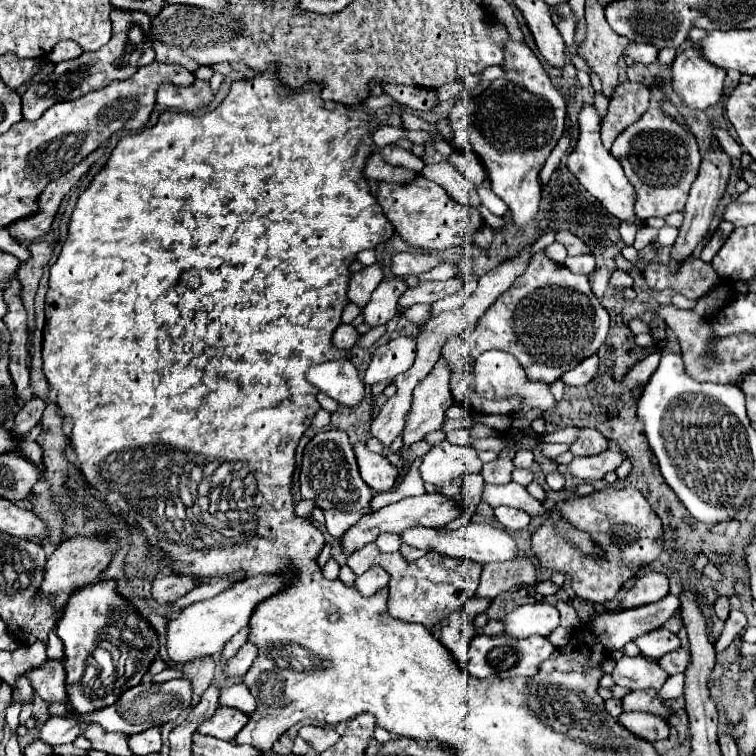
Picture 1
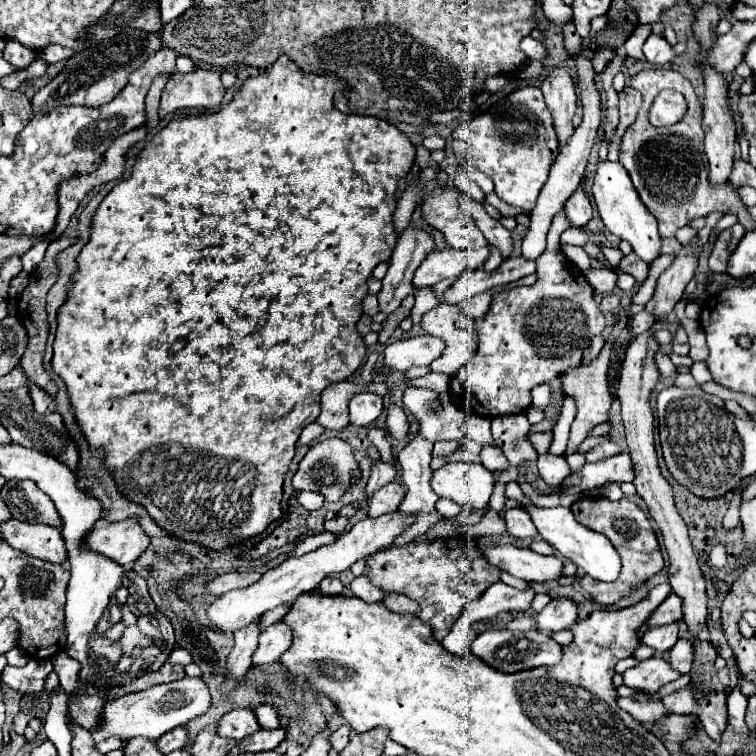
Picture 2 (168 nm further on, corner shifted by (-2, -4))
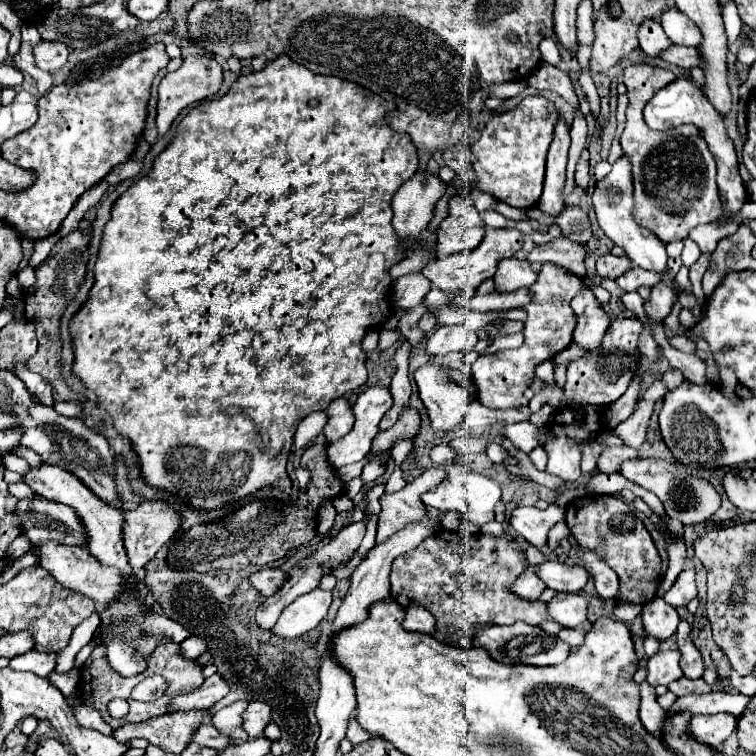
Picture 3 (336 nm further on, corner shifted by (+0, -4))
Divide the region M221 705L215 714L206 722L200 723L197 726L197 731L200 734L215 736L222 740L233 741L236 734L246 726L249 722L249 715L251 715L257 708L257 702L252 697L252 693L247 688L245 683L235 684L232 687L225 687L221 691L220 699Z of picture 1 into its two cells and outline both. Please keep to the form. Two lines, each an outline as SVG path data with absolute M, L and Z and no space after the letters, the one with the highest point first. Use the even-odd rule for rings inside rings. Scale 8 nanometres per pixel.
M245 683L222 689L219 701L221 705L236 708L246 715L251 715L257 708L257 702Z
M220 705L215 714L197 726L200 734L215 736L222 740L233 741L236 734L249 722L249 715L233 707Z

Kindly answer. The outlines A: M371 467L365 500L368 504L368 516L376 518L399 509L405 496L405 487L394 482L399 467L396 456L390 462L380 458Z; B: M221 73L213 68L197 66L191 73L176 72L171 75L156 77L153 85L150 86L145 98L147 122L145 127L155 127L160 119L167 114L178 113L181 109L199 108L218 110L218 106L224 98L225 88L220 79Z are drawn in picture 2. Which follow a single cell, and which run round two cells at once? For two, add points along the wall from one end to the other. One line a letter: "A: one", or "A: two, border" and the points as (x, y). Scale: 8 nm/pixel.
A: two, border (393, 481), (381, 485), (366, 499)
B: two, border (169, 75), (165, 86), (161, 90), (157, 105), (157, 115), (160, 118)

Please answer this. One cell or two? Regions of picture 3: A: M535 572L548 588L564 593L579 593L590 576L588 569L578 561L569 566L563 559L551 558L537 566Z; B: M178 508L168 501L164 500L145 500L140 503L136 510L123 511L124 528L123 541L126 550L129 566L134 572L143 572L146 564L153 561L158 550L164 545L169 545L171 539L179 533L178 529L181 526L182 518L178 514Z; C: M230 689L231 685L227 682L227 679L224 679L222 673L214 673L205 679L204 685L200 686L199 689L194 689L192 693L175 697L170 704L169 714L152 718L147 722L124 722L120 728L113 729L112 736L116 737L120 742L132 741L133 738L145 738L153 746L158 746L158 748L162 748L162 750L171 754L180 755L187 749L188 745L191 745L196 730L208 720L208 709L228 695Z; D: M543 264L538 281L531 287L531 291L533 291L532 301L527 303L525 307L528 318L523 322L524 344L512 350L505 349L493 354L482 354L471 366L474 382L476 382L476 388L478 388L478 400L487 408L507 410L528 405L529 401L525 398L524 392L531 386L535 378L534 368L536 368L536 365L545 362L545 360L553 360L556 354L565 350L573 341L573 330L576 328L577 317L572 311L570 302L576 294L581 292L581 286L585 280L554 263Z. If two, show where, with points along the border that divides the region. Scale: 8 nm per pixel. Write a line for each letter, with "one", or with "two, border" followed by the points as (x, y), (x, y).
A: one
B: one
C: two, border (207, 710), (192, 708), (181, 712), (169, 713)
D: one

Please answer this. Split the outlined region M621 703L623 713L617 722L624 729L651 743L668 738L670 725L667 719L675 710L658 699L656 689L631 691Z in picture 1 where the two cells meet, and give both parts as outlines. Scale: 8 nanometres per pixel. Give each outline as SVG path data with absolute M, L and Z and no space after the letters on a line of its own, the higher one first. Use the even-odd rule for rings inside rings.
M656 689L631 691L621 700L621 703L623 713L650 713L668 719L675 712L658 699Z
M621 713L617 722L631 734L651 743L668 738L670 733L667 719L650 713Z

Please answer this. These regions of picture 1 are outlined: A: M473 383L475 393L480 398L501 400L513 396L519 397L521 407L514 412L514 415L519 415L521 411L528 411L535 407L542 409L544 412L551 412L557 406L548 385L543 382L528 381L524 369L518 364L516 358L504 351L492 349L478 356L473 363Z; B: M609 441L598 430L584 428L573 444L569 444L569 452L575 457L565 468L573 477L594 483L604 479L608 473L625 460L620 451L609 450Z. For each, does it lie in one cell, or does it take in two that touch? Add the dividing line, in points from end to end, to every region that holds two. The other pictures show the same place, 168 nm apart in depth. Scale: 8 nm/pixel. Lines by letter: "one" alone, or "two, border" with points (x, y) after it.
A: one
B: two, border (608, 450), (606, 449), (594, 455), (575, 457)

